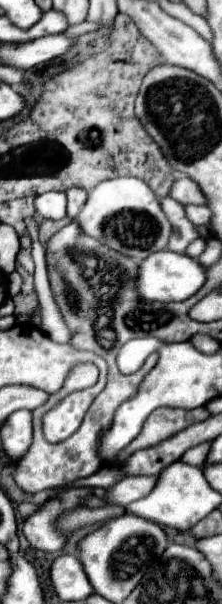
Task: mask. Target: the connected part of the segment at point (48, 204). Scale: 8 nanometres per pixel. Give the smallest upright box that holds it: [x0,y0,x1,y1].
[34,191,66,221]

